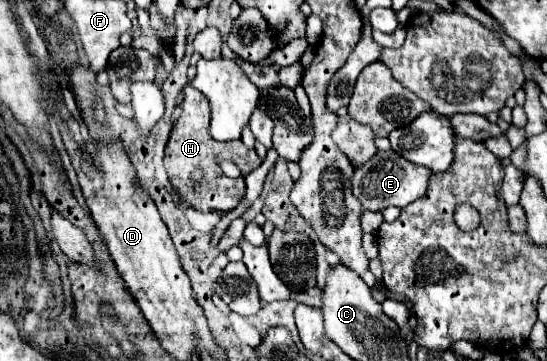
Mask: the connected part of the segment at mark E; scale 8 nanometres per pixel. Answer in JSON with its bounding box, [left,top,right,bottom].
[352,150,432,212]

